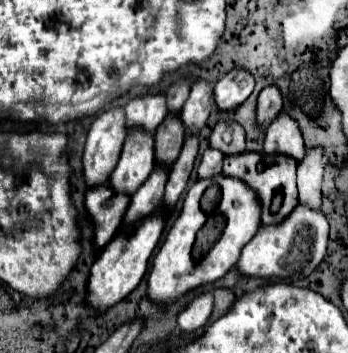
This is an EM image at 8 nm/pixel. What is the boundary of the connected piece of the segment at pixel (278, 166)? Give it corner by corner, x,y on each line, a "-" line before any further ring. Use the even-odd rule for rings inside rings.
243,152
237,156
227,156
225,164
223,164
223,174
229,174
231,178
239,178
241,182
249,182
249,186
253,186
253,190
261,202
261,226
271,226
271,224
283,222
297,206
295,170
297,170
297,162
293,158
287,158
287,156
263,158
263,154
257,154
257,152
-
277,190
281,190
281,194
283,194
283,204
277,214
271,214
269,208
271,208
271,200

